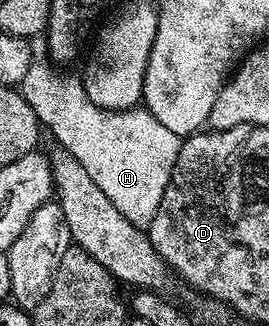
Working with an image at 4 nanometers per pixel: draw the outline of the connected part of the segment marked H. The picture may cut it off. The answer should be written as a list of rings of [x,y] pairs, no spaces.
[[[38,61],[31,62],[28,73],[24,73],[20,90],[22,95],[32,105],[39,124],[54,134],[59,148],[68,152],[84,169],[88,169],[88,177],[96,181],[96,185],[104,191],[116,209],[132,221],[132,225],[149,228],[152,217],[156,217],[156,209],[164,197],[164,189],[168,189],[168,181],[172,177],[172,169],[176,165],[176,157],[182,148],[182,139],[176,133],[160,125],[156,117],[147,111],[145,106],[129,107],[126,111],[109,111],[96,105],[88,97],[86,84],[81,78],[74,75],[61,75],[53,66],[45,67]]]

